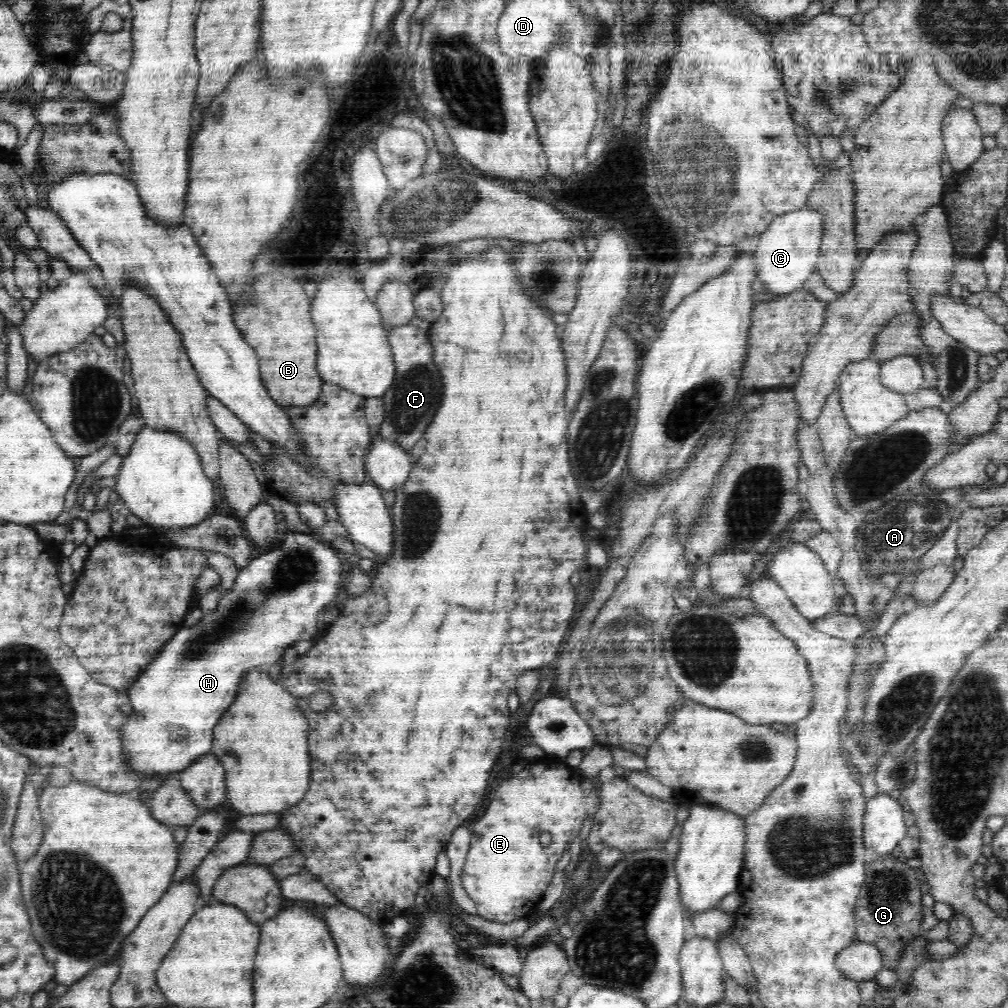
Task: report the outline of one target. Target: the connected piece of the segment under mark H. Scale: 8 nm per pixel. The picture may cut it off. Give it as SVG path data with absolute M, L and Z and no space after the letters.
M290 532L288 535L283 536L283 541L277 548L252 559L239 571L234 586L230 588L228 594L224 594L221 597L215 611L212 614L206 614L196 626L180 627L179 631L166 643L166 646L160 650L160 654L144 667L144 670L136 677L136 680L126 689L133 713L126 716L126 722L124 722L124 726L120 729L120 734L123 742L123 753L127 758L129 768L135 770L136 774L143 774L143 776L146 776L146 774L150 777L166 776L166 774L173 776L186 770L192 762L200 759L200 756L210 753L213 743L213 730L216 728L216 724L219 724L220 718L222 718L226 709L236 698L236 690L238 690L238 684L242 680L242 674L246 670L250 670L252 666L274 664L284 654L284 650L288 646L294 646L294 642L312 640L316 636L318 612L324 610L324 604L330 604L334 600L336 592L342 586L342 574L347 574L347 570L348 564L338 558L337 551L331 544L309 533Z

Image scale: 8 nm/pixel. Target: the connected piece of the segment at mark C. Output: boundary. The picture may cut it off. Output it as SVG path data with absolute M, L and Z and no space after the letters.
M807 206L800 210L787 212L777 216L769 225L768 228L759 235L758 247L754 252L755 267L757 270L757 278L765 286L765 294L782 295L791 294L795 290L800 289L804 282L810 278L810 274L816 268L820 248L822 244L823 233L823 216Z

